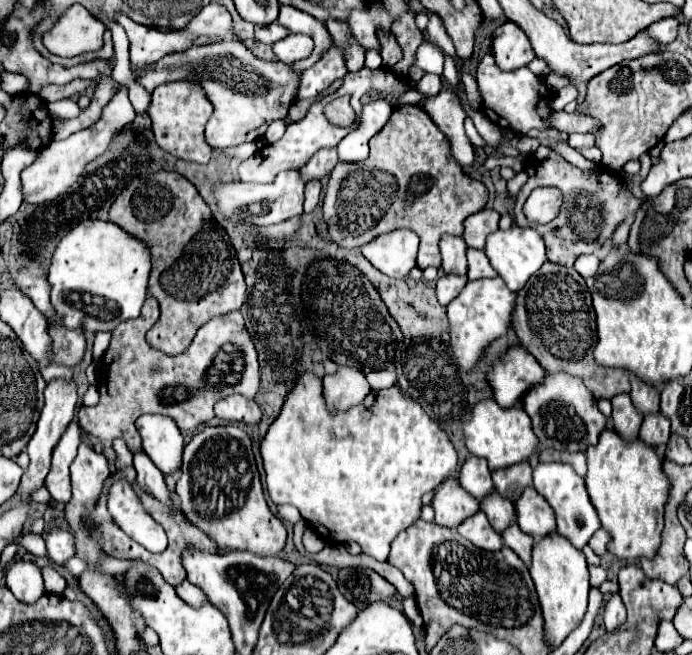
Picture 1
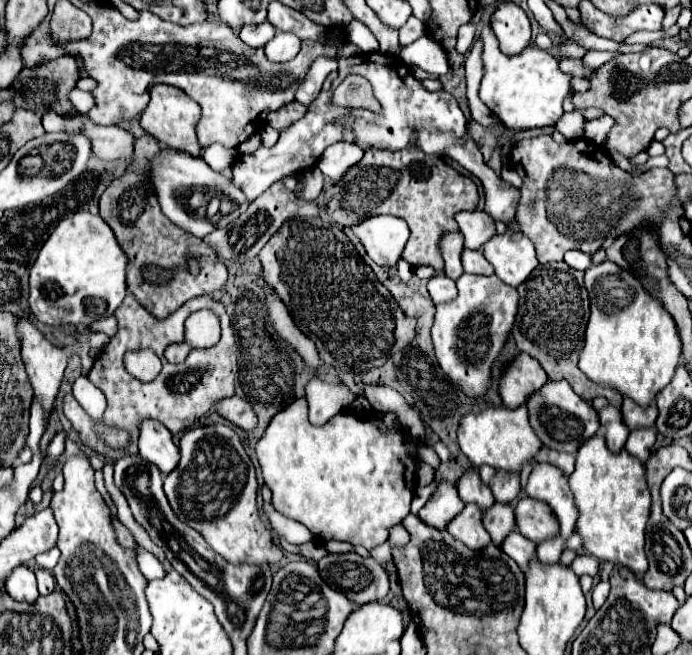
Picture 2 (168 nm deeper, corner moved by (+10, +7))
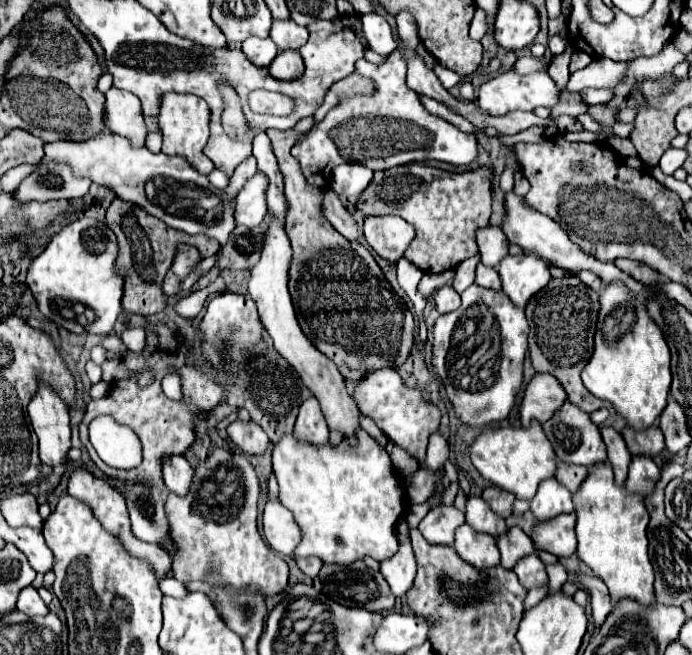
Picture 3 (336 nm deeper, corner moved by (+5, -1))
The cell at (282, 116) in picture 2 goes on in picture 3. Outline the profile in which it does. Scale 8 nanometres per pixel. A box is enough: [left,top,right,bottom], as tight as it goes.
[266,117,414,381]

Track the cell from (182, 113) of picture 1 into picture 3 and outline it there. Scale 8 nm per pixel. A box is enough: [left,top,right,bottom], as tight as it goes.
[158,93,214,173]

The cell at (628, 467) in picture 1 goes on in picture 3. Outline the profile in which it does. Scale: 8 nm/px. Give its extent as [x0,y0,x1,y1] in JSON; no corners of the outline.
[574,455,660,605]

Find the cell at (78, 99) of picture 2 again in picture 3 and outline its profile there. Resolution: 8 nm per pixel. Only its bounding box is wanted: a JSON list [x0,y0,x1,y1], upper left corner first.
[104,87,146,145]

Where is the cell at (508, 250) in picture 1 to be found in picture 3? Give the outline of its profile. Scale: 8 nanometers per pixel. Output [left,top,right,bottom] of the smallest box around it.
[496,251,550,307]

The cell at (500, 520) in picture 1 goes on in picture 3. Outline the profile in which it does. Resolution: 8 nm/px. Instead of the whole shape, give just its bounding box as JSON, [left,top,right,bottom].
[498,527,536,569]

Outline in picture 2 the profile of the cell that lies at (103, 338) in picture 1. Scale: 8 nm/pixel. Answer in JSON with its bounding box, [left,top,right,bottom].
[91,317,117,337]

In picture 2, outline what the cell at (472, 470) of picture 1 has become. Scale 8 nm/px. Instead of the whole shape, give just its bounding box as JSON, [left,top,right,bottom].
[457,469,495,511]

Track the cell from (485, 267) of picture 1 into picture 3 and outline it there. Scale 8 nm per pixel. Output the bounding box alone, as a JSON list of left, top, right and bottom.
[476,263,500,289]

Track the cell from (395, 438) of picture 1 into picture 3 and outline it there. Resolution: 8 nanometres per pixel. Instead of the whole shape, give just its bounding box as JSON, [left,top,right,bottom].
[272,429,406,565]

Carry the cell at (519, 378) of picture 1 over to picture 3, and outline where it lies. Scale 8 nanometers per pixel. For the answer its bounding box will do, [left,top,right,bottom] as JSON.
[520,373,566,425]

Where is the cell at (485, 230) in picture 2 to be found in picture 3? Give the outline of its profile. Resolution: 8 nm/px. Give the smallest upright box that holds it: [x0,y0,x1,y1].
[476,227,508,267]

